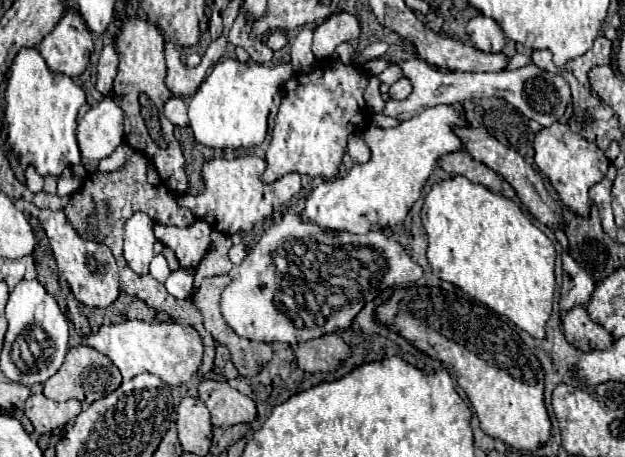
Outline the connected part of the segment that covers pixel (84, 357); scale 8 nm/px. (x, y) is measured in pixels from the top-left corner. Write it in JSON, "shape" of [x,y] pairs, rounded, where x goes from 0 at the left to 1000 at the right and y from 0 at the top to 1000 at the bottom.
{"shape":[[[122,757],[122,761],[109,766],[102,801],[70,840],[70,867],[80,875],[90,875],[90,880],[125,875],[134,888],[141,888],[150,875],[166,871],[176,858],[182,858],[192,845],[192,836],[195,836],[195,823],[189,814],[189,805],[166,775],[154,770],[144,757]]]}

